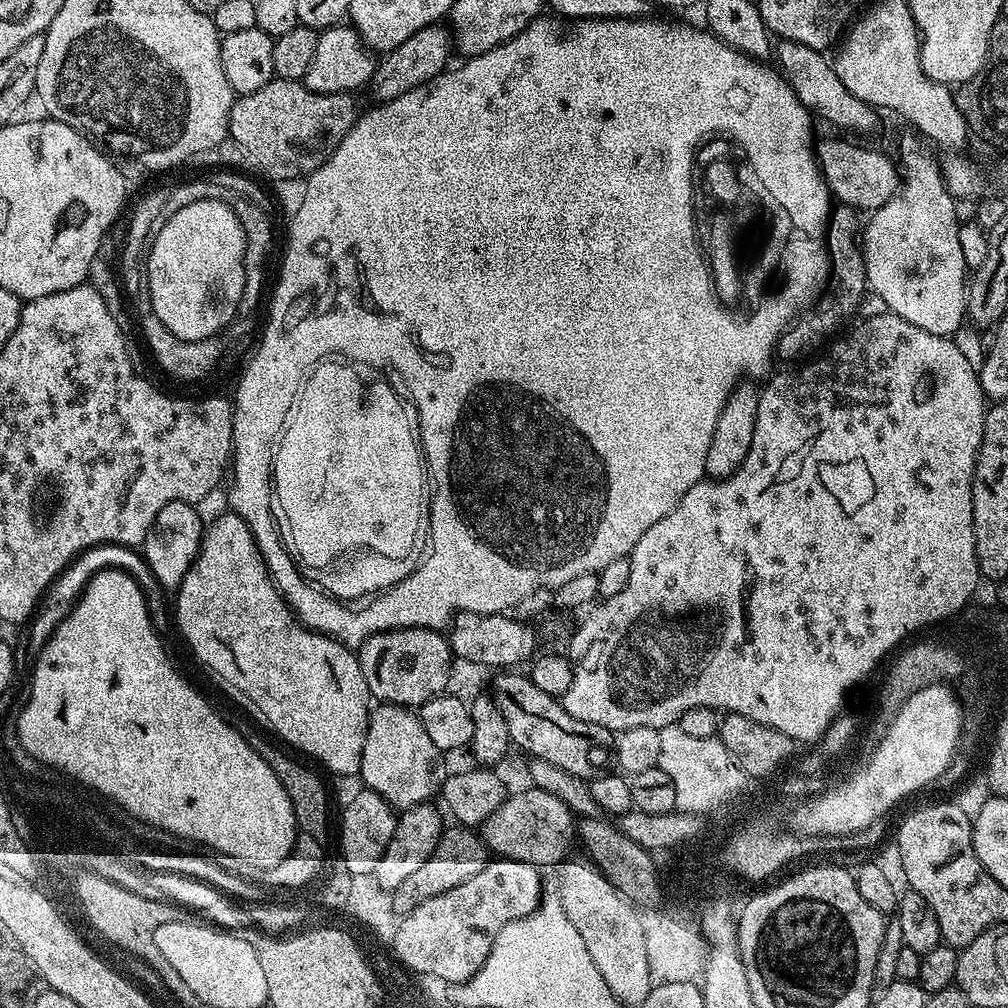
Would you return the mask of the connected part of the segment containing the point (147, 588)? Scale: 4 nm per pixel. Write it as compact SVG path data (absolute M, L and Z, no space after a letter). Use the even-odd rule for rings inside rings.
M93 546L80 553L55 580L52 581L51 588L44 593L34 615L31 617L30 625L32 629L28 632L28 644L33 648L33 653L40 653L44 649L44 643L54 634L54 630L61 622L67 618L72 612L77 600L80 599L84 588L97 572L105 568L118 568L122 572L127 572L129 576L135 576L136 582L139 584L141 590L148 602L148 610L152 613L155 623L163 626L164 623L169 623L170 612L164 609L164 604L160 601L161 593L158 591L158 585L154 574L148 569L148 564L145 562L143 555L136 556L131 547L128 546Z

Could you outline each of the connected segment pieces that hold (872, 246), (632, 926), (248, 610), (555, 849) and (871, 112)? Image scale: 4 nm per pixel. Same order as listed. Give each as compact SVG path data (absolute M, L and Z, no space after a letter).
M911 135L900 140L900 189L886 206L867 217L862 228L864 278L871 295L882 298L891 315L906 318L906 322L914 322L914 326L930 330L930 334L951 337L966 320L966 269L958 243L962 220L956 217L958 200L946 186L941 161L932 157L933 149L919 135Z
M571 860L559 865L557 899L581 935L586 950L590 950L590 958L594 958L594 966L598 966L598 974L606 978L606 986L610 986L614 998L624 1006L639 1006L646 1002L646 994L650 994L653 985L639 911L592 861Z
M225 510L213 524L209 523L204 530L204 536L200 539L200 552L196 555L196 561L190 566L186 578L182 578L179 588L175 589L176 612L174 608L174 624L180 627L180 636L188 643L188 648L213 672L216 676L221 676L232 688L237 688L258 711L264 715L264 720L289 744L292 748L297 748L300 752L305 752L312 760L317 760L324 768L329 768L332 772L337 772L340 776L353 776L359 773L362 766L362 746L366 746L366 730L368 729L368 717L370 715L370 705L373 698L368 692L366 678L362 678L362 666L360 657L353 649L340 643L335 636L324 636L321 632L314 632L310 628L304 627L292 613L288 603L284 601L276 583L272 581L272 576L268 572L266 562L254 542L254 534L250 534L250 528L246 522L242 522L240 515L231 510Z
M535 787L525 793L509 795L494 815L478 828L478 835L488 847L489 853L505 860L533 864L541 870L547 870L551 864L559 865L569 855L567 852L571 850L577 832L574 814L566 802L558 802L553 794Z
M780 40L774 48L774 60L778 65L778 71L783 76L784 81L794 90L794 94L799 98L813 117L825 120L828 124L833 124L836 128L841 128L841 133L852 134L848 132L872 132L876 128L877 109L864 104L863 100L855 97L842 84L841 78L835 73L833 65L830 63L829 57L825 55L821 49L811 48L810 46L802 46L802 42L790 42L789 40Z

